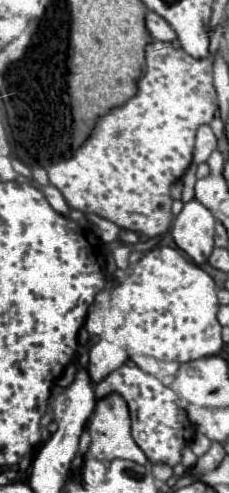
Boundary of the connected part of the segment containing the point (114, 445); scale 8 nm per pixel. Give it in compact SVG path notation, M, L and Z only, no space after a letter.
M111 394L103 400L97 402L97 408L93 412L93 416L89 418L89 434L91 434L91 448L89 448L89 456L101 462L111 462L115 458L123 458L123 460L131 460L137 464L149 464L145 452L135 444L135 440L131 438L131 420L129 420L129 408L123 402L121 396Z

